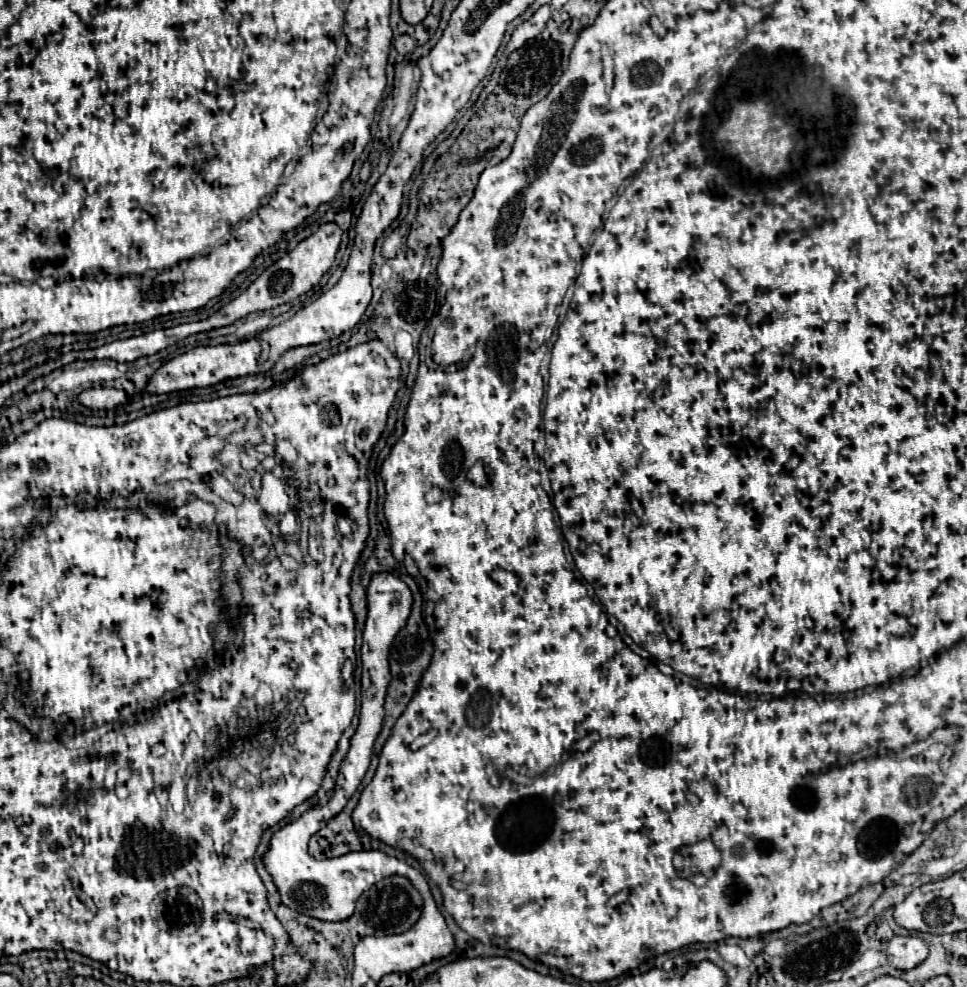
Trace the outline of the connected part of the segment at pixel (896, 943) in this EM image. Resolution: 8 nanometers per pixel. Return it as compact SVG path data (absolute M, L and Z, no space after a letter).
M893 937L887 943L887 959L889 965L901 971L909 971L913 967L917 967L919 963L923 963L929 955L929 949L925 945L925 941L921 941L919 937Z

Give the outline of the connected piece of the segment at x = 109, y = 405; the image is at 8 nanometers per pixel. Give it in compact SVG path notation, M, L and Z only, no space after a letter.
M87 389L79 395L79 401L85 405L85 407L91 407L91 409L113 409L121 403L127 401L127 395L125 391L119 391L119 389Z

